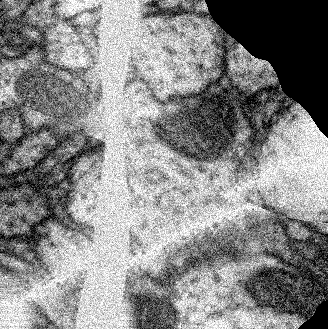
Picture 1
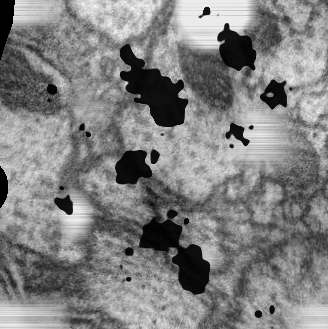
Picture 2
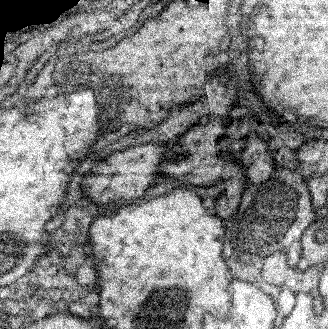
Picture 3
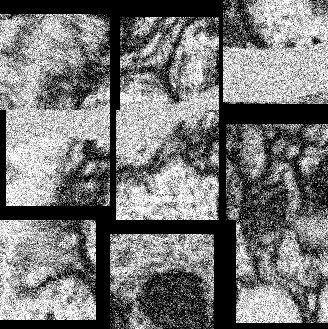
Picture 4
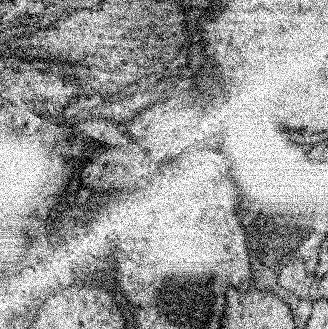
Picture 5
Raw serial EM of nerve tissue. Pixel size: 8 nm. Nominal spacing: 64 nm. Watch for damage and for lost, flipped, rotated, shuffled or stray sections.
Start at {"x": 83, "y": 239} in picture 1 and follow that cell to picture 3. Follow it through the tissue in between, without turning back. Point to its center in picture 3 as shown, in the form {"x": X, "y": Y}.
{"x": 124, "y": 176}

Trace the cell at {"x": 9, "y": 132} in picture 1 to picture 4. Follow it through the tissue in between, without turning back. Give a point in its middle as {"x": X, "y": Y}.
{"x": 281, "y": 148}

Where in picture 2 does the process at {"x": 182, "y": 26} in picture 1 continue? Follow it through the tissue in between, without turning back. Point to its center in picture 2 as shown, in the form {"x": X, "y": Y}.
{"x": 288, "y": 32}

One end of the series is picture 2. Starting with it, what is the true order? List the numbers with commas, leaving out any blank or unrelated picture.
2, 3, 5, 4, 1

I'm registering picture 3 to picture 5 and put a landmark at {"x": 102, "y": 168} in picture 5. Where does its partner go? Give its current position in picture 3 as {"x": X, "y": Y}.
{"x": 116, "y": 172}

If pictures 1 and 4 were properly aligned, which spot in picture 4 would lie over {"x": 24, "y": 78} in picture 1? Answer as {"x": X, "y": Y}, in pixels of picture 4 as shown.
{"x": 283, "y": 206}

